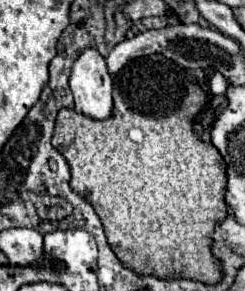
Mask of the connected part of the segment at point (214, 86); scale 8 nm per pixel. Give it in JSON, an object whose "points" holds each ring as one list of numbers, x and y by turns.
{"points":[[216,73,216,75,210,79,210,91,212,91,214,95,226,93,226,87,228,87,228,81,226,81,226,77,222,77,222,73]]}

